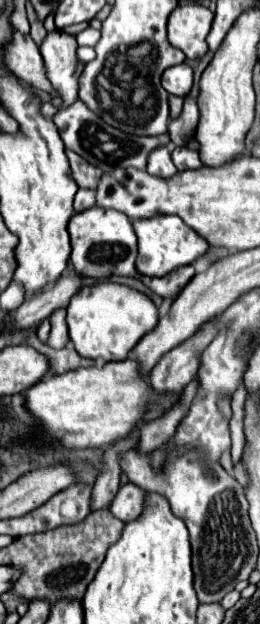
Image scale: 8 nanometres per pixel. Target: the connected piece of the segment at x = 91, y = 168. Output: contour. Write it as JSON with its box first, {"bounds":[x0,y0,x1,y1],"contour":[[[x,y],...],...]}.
{"bounds":[66,150,102,188],"contour":[[[66,150],[66,156],[70,160],[70,170],[72,170],[72,178],[80,188],[96,188],[102,170],[98,170],[94,164],[88,164],[82,156],[78,156],[72,150]]]}

